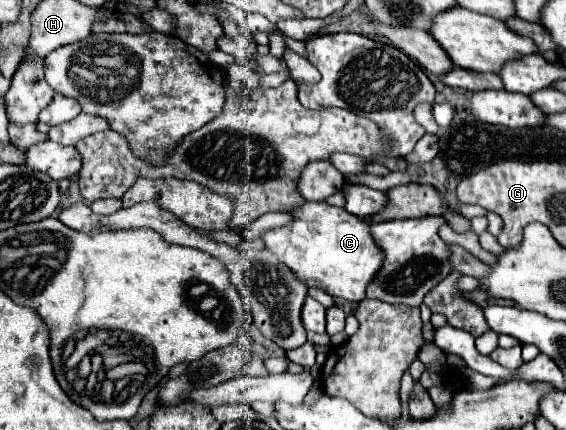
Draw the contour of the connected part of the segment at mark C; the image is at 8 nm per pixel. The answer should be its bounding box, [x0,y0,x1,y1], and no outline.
[264,203,384,303]

